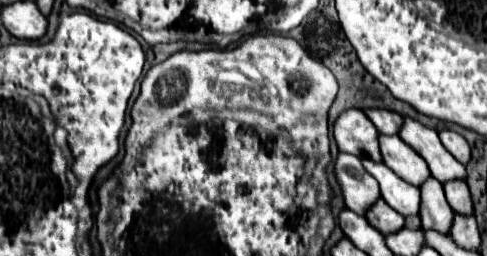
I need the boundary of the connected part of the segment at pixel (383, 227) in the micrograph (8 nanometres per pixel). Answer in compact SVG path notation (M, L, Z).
M381 198L369 206L369 210L365 212L365 218L371 226L375 226L381 234L389 234L393 230L401 230L405 224L405 218L399 216L391 206L387 206Z

